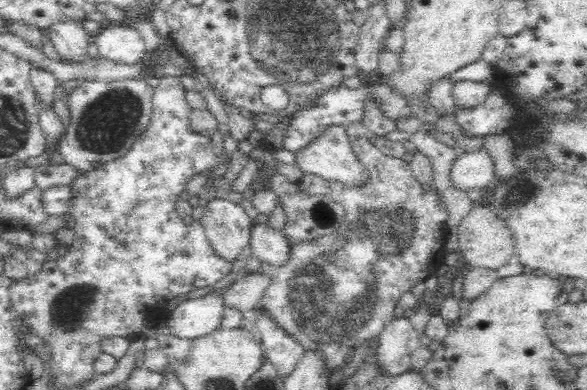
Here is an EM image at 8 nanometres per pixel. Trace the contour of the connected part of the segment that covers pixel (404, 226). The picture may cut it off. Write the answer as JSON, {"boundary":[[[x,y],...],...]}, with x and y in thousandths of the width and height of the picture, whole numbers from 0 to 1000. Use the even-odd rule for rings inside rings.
{"boundary":[[[629,344],[622,349],[596,346],[595,351],[595,369],[603,397],[606,397],[608,415],[625,438],[625,462],[617,474],[555,462],[549,456],[549,451],[538,451],[530,444],[518,444],[514,456],[511,456],[504,469],[504,495],[514,495],[516,503],[518,497],[523,497],[525,503],[559,503],[567,518],[583,528],[588,546],[588,559],[583,574],[579,574],[569,595],[562,595],[562,600],[549,600],[530,615],[501,615],[487,608],[487,623],[491,623],[491,662],[487,662],[487,672],[484,672],[480,682],[450,672],[440,697],[433,700],[433,708],[451,708],[451,715],[458,718],[458,728],[453,731],[450,754],[443,759],[443,769],[440,769],[440,779],[436,779],[436,792],[431,797],[428,810],[434,810],[433,800],[450,808],[450,815],[457,818],[457,826],[463,828],[467,838],[477,841],[477,849],[484,851],[484,859],[491,859],[491,867],[504,874],[504,879],[518,895],[518,903],[538,903],[538,908],[545,910],[545,918],[552,921],[552,944],[554,949],[559,949],[559,959],[562,959],[562,954],[576,954],[576,949],[583,949],[583,944],[589,938],[589,923],[596,918],[600,892],[608,892],[605,897],[610,897],[608,910],[612,910],[613,892],[624,890],[622,903],[627,903],[629,895],[637,887],[637,872],[642,872],[651,841],[673,818],[671,795],[675,795],[675,785],[678,785],[685,754],[700,749],[700,738],[712,731],[716,723],[734,726],[744,697],[760,692],[755,669],[756,656],[760,654],[755,638],[755,626],[760,610],[758,595],[761,590],[761,574],[758,572],[758,564],[761,562],[761,549],[744,538],[744,523],[741,523],[744,518],[741,495],[733,495],[733,503],[726,495],[726,503],[721,503],[719,495],[716,495],[719,492],[719,485],[716,485],[716,477],[707,467],[697,421],[688,415],[685,405],[658,400],[658,395],[641,379],[637,364],[630,364],[627,351]],[[583,703],[586,703],[586,713],[589,713],[589,708],[613,713],[613,718],[606,718],[603,728],[610,728],[606,738],[613,738],[613,744],[620,744],[620,749],[569,749],[569,738],[593,738],[593,733],[583,733],[583,728],[589,728],[589,718],[586,718],[586,723],[579,718]]]}

